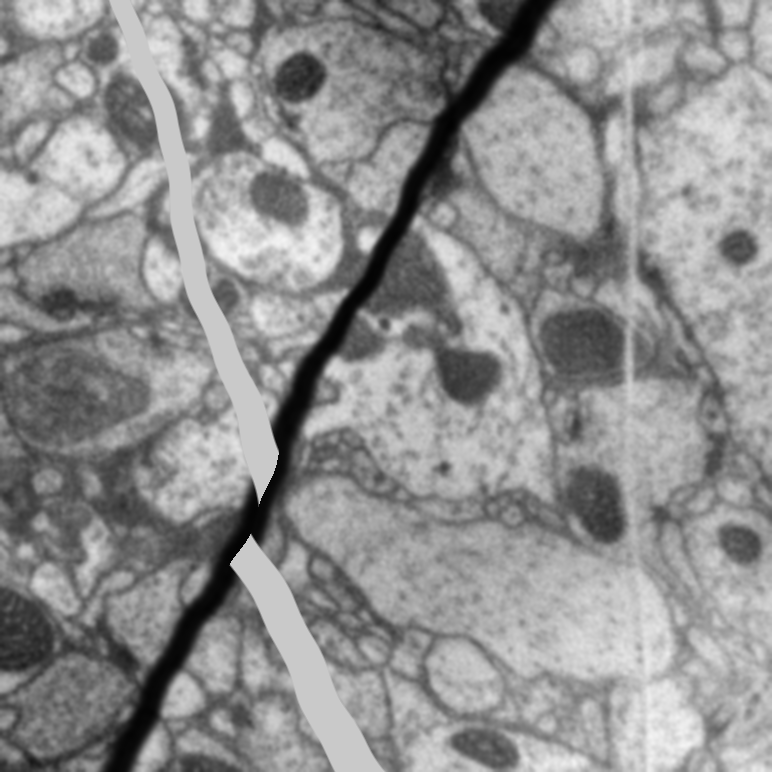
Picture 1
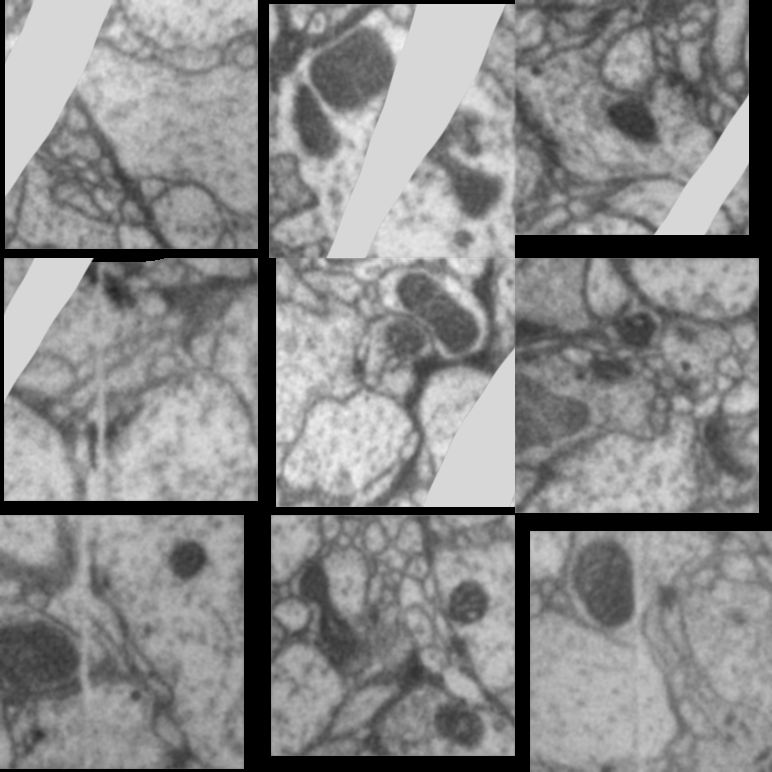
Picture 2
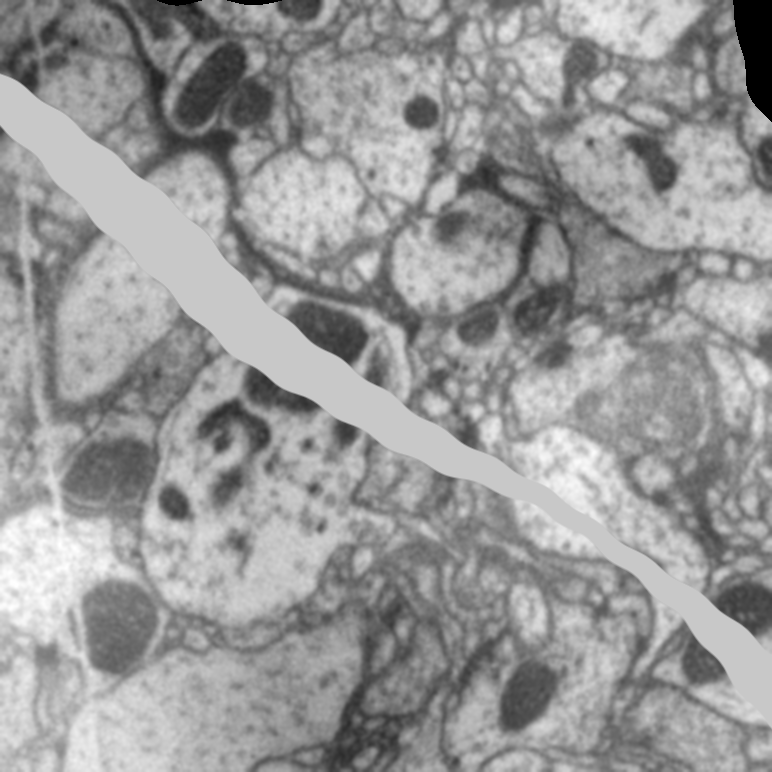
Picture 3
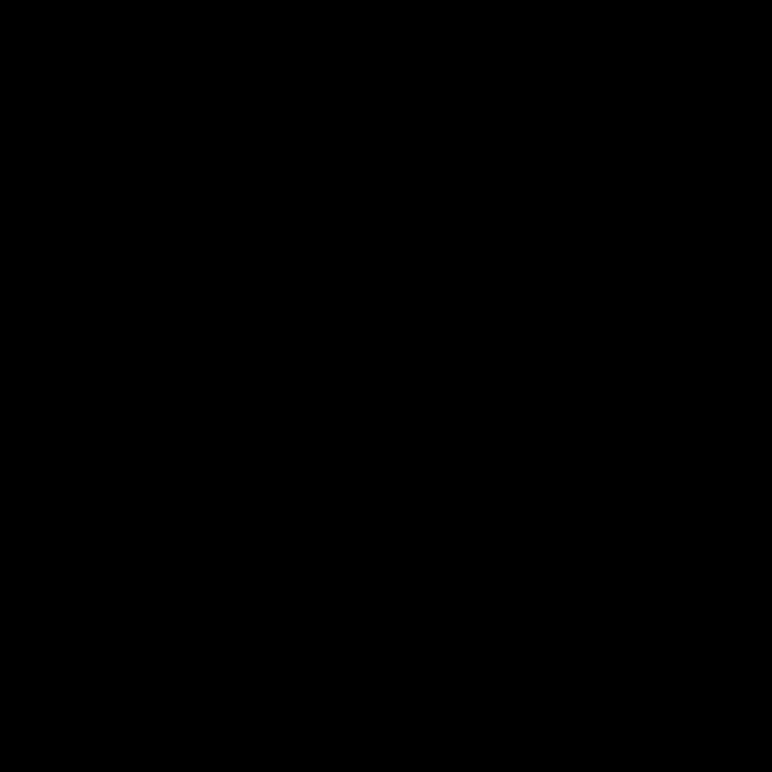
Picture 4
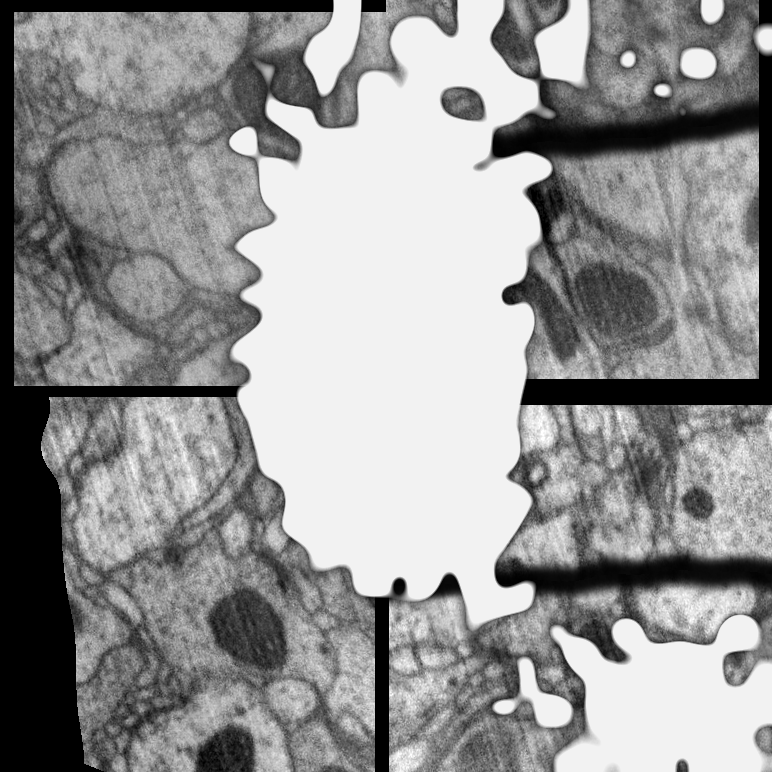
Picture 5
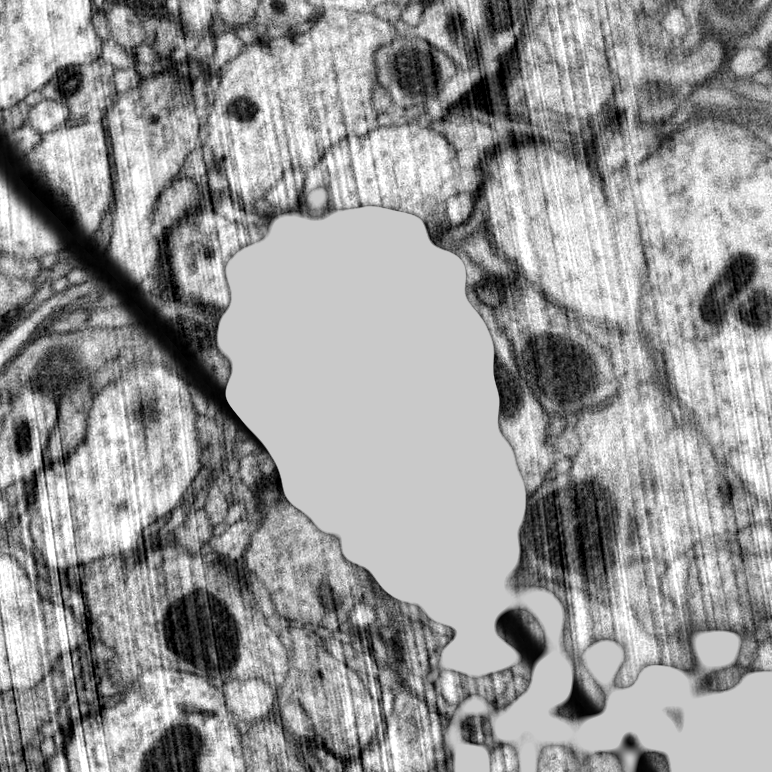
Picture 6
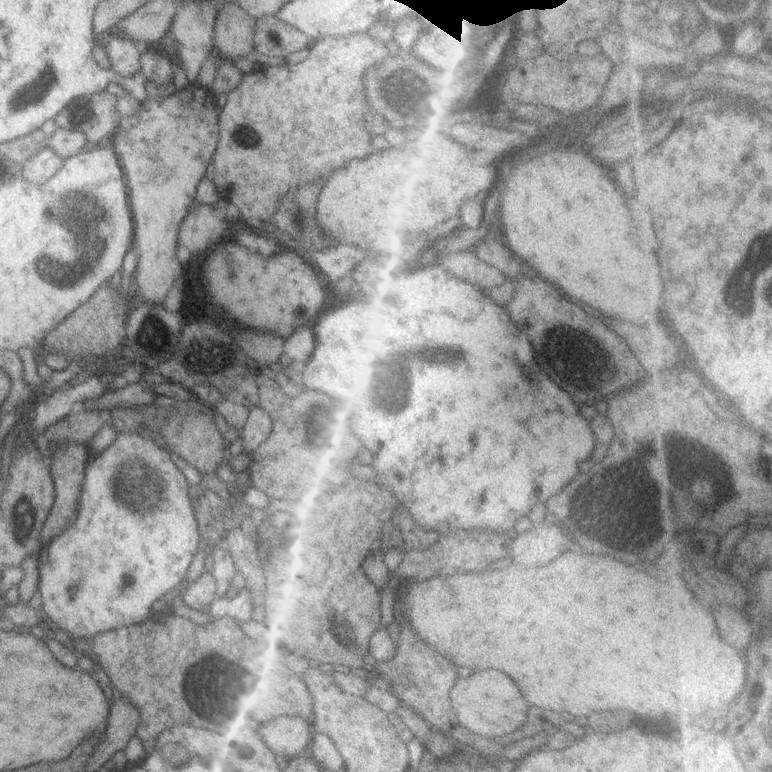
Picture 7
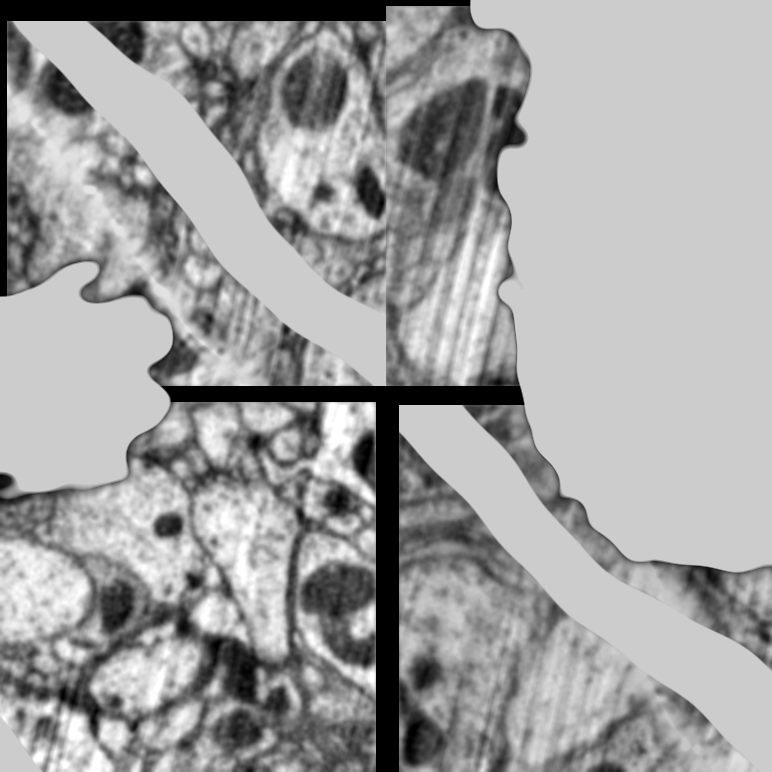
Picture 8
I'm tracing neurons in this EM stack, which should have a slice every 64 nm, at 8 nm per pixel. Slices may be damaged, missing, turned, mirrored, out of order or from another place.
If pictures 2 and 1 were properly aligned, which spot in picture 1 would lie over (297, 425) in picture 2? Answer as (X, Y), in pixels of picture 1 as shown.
(365, 143)

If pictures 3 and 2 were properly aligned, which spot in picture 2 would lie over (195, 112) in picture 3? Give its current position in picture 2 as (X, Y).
(450, 333)

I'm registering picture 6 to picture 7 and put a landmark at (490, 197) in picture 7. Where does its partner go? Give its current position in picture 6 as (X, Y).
(480, 196)

